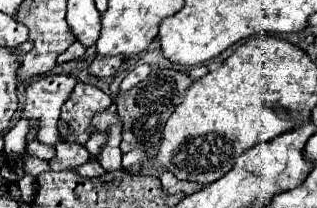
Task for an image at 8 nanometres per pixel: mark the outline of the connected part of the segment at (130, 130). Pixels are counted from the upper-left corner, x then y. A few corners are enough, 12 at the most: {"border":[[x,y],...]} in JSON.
{"border":[[156,67],[114,97],[122,153],[158,153],[192,79]]}

